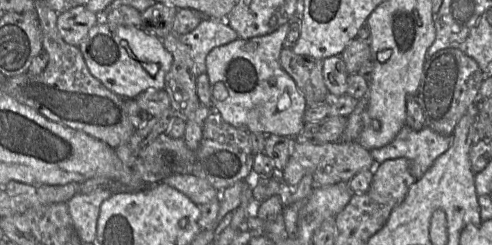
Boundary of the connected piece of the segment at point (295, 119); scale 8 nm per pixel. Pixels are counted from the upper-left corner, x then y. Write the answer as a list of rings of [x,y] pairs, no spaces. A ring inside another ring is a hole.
[[[284,24],[268,35],[247,40],[238,38],[209,52],[206,57],[206,74],[210,85],[212,87],[221,82],[228,90],[224,100],[212,96],[212,109],[227,123],[248,132],[291,138],[300,136],[305,123],[306,100],[280,64],[280,54],[288,32],[289,24]]]

